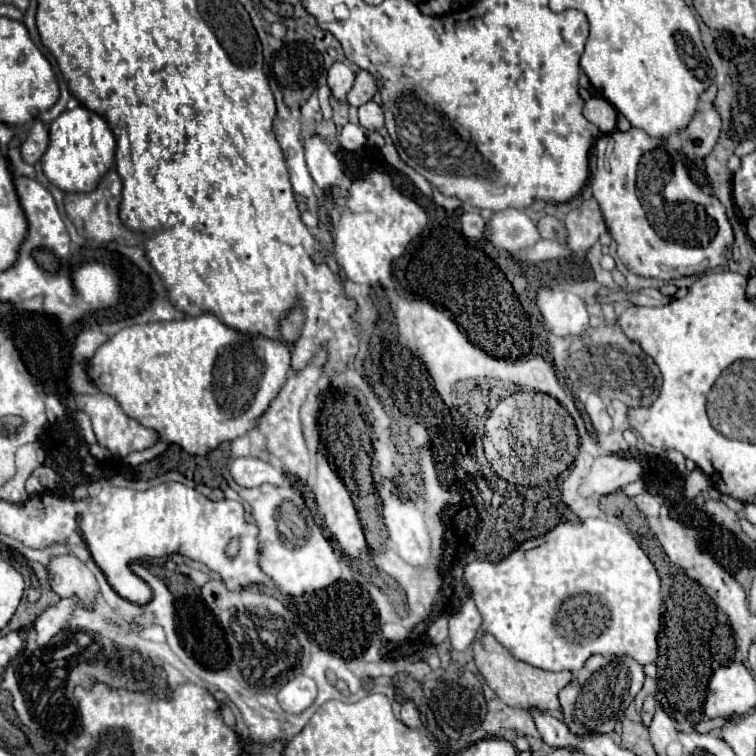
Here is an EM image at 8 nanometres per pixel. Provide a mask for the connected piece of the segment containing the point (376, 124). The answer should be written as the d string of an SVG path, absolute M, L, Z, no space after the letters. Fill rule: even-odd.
M367 102L359 108L359 124L367 130L383 128L383 110L375 102Z

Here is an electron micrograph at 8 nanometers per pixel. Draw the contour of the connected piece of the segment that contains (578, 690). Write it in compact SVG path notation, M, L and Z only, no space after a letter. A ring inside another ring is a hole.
M591 656L559 694L565 724L573 730L573 734L581 736L611 732L627 706L633 702L635 694L643 688L643 680L643 666L631 656Z

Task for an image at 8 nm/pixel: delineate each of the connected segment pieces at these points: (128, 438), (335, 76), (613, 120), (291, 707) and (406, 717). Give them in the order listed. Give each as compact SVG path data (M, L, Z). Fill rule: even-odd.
M93 394L93 396L77 396L77 408L83 410L85 414L89 414L91 422L93 422L93 432L97 436L97 442L101 446L105 446L107 450L111 450L115 456L125 458L131 452L141 452L149 446L153 446L157 442L157 432L151 428L143 428L139 422L131 420L125 416L125 412L121 410L121 406L117 404L117 400L109 394Z
M333 62L329 68L329 74L327 74L327 84L329 84L333 96L339 100L345 100L345 94L353 86L353 78L355 78L355 72L347 64Z
M591 98L583 106L583 114L589 122L593 122L603 134L609 134L615 130L617 124L617 112L615 108L603 100L603 98Z
M303 674L289 680L277 692L277 700L279 700L281 708L289 714L301 714L315 702L315 698L317 698L317 686L311 678L303 676Z
M411 700L403 702L403 708L401 708L401 722L409 728L419 728L421 726L421 718L419 718L419 712L415 708L415 704Z

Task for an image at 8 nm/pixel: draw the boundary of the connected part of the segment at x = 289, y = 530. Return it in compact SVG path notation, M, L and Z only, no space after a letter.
M265 484L255 490L237 488L237 492L245 502L249 502L253 522L259 528L259 566L281 592L299 596L327 588L339 580L343 556L335 552L319 528L313 528L313 516L295 488Z

